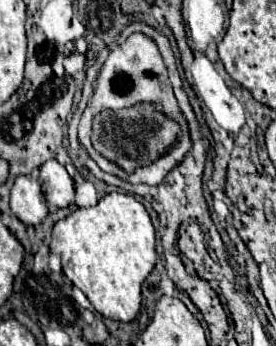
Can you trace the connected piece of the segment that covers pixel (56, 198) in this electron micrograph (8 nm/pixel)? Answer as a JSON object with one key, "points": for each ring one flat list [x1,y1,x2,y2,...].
{"points":[[47,160,41,166,39,182,43,188,43,194,47,202,55,208,65,208,75,200,75,190,73,190,73,180,67,174,65,166,59,164,57,160]]}

